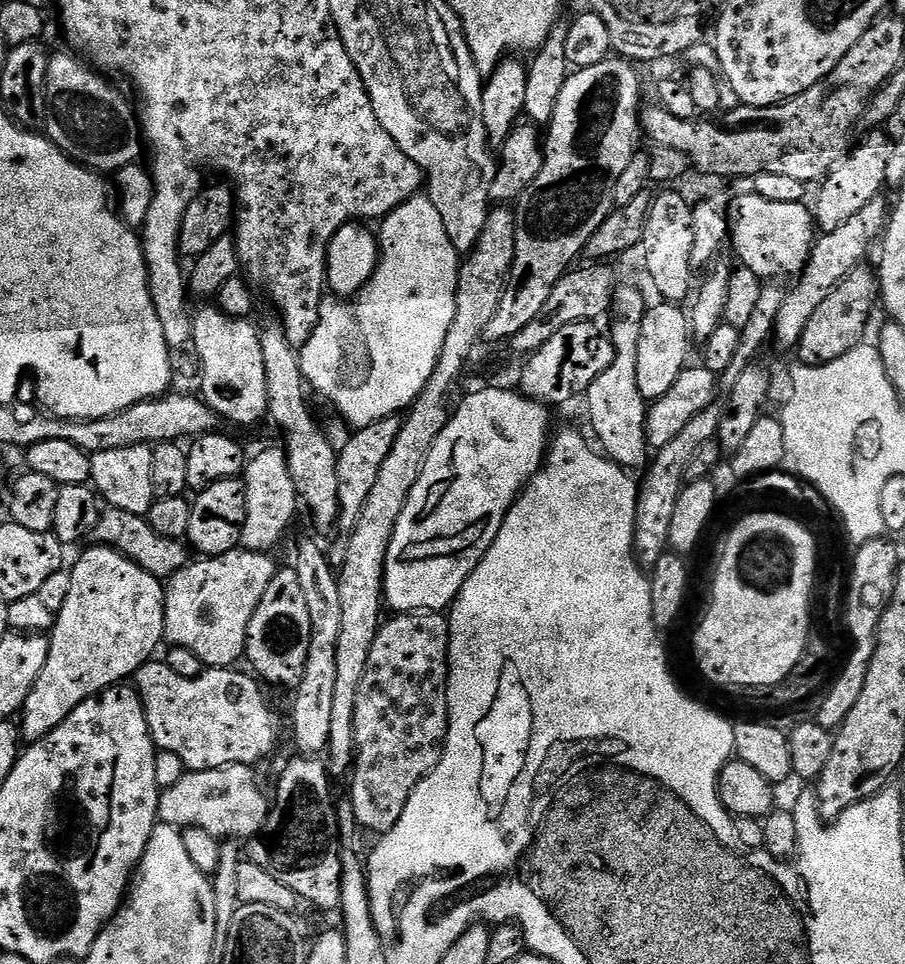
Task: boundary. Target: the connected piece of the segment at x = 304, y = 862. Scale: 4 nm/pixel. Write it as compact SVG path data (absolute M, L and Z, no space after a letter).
M299 759L290 761L280 772L263 833L251 841L250 860L278 878L282 886L290 886L301 901L309 900L314 907L335 913L340 906L342 862L340 823L336 821L330 773L323 759Z

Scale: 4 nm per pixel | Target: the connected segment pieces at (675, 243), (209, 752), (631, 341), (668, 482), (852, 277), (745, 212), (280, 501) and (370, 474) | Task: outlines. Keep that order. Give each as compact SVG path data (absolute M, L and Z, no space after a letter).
M664 190L661 196L657 195L652 201L652 208L648 211L648 221L644 231L644 268L656 287L661 301L669 304L683 305L688 291L692 288L694 269L690 262L690 249L694 243L693 205L687 204L676 190Z
M167 662L156 663L146 663L136 671L134 687L140 695L152 741L159 751L178 754L187 771L205 772L231 764L256 766L275 750L276 716L264 697L265 689L247 671L236 672L235 667L208 668L198 678L181 678L170 670Z
M620 286L612 293L612 321L606 327L606 335L614 346L616 357L605 372L594 378L586 393L588 420L596 435L595 443L607 459L625 470L643 469L650 460L646 434L648 404L642 398L642 390L638 390L638 337L642 335L645 311L644 296L638 289Z
M717 402L706 406L702 414L694 414L686 427L667 446L655 449L646 471L643 473L636 494L636 533L634 534L634 555L639 567L650 570L670 548L670 522L674 519L674 506L678 506L680 491L686 483L684 475L694 454L698 454L702 442L716 440L722 422L724 404Z
M861 266L850 270L834 290L830 290L830 298L814 310L814 315L802 330L802 338L798 345L800 352L799 363L801 365L817 368L823 364L834 362L842 358L842 354L850 354L865 339L864 331L868 328L868 315L878 308L878 297L880 295L880 282L875 271L872 272L868 266Z
M757 195L736 196L734 202L736 205L732 212L730 208L730 248L736 251L736 256L740 259L737 261L743 267L754 270L754 274L758 274L764 282L779 281L779 276L799 277L808 264L808 256L812 253L812 246L818 235L809 205L807 208L807 203L804 202L770 202Z
M283 447L268 448L265 452L260 452L256 457L247 461L242 477L246 486L246 526L242 526L242 538L240 548L246 552L266 552L271 553L272 547L283 538L288 532L288 527L292 524L292 519L296 516L298 509L298 497L294 478L290 478L290 466L288 465L288 454Z
M399 415L387 416L385 420L374 422L365 428L357 428L351 433L352 437L338 448L338 506L340 519L336 521L335 531L341 532L341 537L347 538L358 526L358 518L362 518L362 506L366 506L366 497L370 494L374 482L378 478L378 470L382 470L382 462L390 455L394 440L402 423Z

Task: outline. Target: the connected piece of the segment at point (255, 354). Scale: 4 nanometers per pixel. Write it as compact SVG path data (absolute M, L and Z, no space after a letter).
M200 306L192 317L191 347L200 360L202 370L202 386L199 395L205 404L209 404L221 421L241 424L248 428L260 419L268 416L268 399L266 398L266 366L262 363L262 346L260 345L259 327L252 325L251 319L240 320L236 316L228 316L215 306Z

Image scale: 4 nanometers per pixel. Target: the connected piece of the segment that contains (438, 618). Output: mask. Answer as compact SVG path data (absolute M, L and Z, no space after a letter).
M439 612L423 614L396 614L393 620L381 623L380 632L374 638L374 646L370 646L370 658L366 662L366 674L362 674L362 686L358 686L358 702L354 706L354 767L351 769L352 797L350 803L356 815L357 825L368 832L383 834L398 826L398 818L402 818L402 810L406 810L406 802L424 777L429 776L438 766L444 753L444 744L448 741L448 617Z

